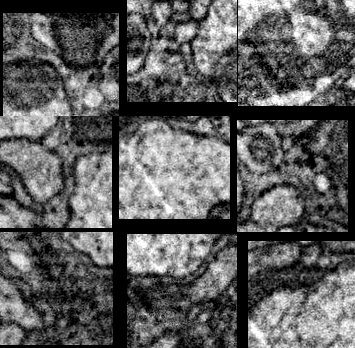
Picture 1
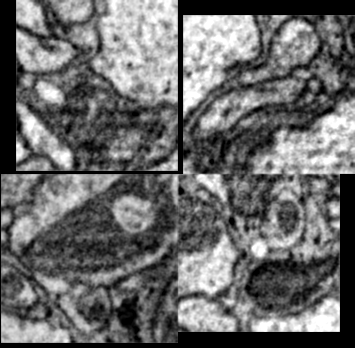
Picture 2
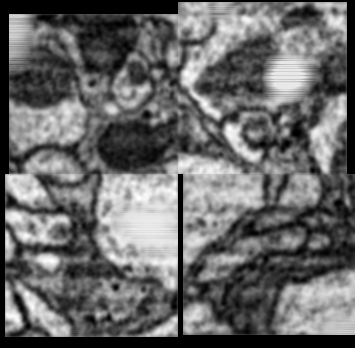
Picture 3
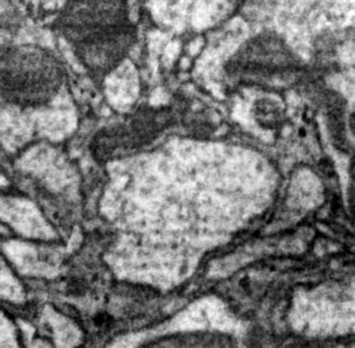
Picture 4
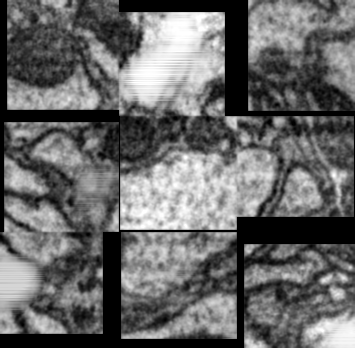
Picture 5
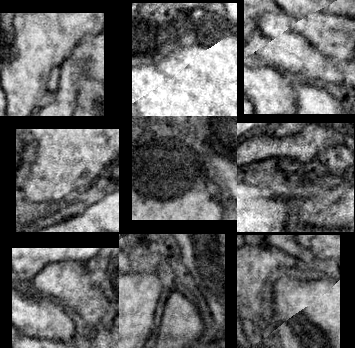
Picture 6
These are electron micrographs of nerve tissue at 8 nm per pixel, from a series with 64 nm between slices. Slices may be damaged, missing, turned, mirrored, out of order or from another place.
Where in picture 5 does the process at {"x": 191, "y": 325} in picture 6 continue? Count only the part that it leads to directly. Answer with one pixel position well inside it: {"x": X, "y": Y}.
{"x": 302, "y": 194}

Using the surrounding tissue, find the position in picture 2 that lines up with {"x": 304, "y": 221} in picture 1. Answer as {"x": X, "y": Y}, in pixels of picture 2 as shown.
{"x": 316, "y": 58}

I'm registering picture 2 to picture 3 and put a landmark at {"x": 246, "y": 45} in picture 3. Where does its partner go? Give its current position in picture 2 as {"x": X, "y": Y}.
{"x": 78, "y": 213}

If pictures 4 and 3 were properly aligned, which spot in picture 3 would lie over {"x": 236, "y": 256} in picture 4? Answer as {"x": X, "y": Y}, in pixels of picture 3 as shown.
{"x": 236, "y": 255}

